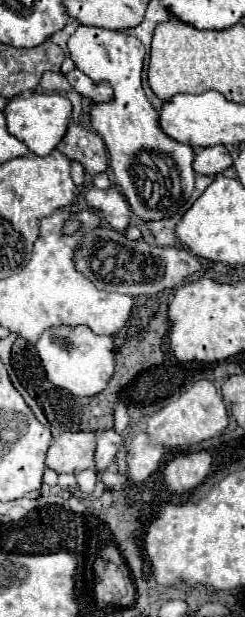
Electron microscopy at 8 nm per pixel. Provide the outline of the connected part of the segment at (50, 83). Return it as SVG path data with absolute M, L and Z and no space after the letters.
M47 72L47 74L43 74L41 90L47 90L47 92L69 92L71 84L67 82L67 78L61 72Z

